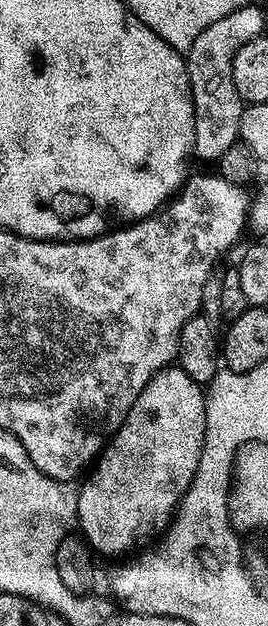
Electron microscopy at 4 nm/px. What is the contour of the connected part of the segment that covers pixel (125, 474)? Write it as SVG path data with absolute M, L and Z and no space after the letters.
M175 364L155 374L141 396L133 400L133 408L129 408L125 420L111 435L93 469L86 475L87 483L77 490L77 526L96 555L115 558L118 554L127 554L134 546L149 541L158 530L163 532L170 527L199 467L205 440L206 411L204 387Z

